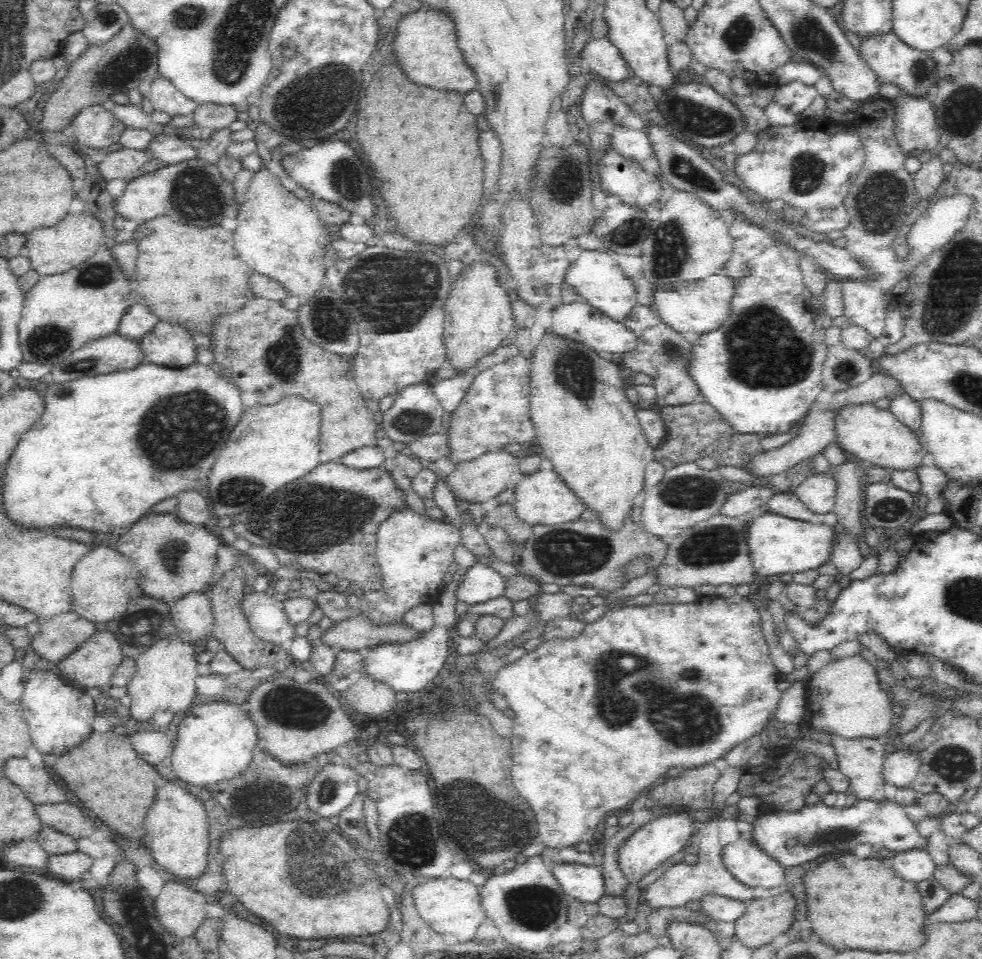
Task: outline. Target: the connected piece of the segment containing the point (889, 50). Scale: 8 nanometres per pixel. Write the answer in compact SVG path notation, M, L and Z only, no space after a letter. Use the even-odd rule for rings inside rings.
M890 32L890 35L887 36L862 41L861 49L861 58L879 81L882 84L894 85L900 94L914 99L928 99L930 92L939 86L941 68L939 68L937 60L932 57L931 52L909 46L896 33Z

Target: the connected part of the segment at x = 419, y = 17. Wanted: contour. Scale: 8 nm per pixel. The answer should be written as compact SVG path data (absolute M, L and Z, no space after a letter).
M429 7L411 12L400 21L398 34L394 54L412 80L434 88L454 88L466 93L477 88L478 76L459 46L456 21L448 9Z

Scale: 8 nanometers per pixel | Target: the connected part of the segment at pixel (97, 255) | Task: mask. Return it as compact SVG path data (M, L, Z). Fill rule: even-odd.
M103 242L89 259L66 272L42 275L38 284L25 292L19 323L23 359L53 366L87 342L118 333L122 318L136 303L135 286L135 276L122 267L110 242Z

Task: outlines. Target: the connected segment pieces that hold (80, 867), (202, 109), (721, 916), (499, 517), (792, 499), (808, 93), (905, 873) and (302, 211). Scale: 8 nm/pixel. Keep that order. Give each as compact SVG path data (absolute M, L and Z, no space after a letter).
M74 852L72 854L62 854L58 856L50 856L50 868L47 872L49 875L57 877L67 883L81 884L83 883L82 876L88 874L92 860L87 854L83 852Z
M202 102L192 115L196 126L203 127L207 133L213 129L229 126L237 120L238 108L235 104Z
M702 893L698 902L701 910L712 918L712 922L732 921L734 923L744 914L746 903L714 893Z
M514 501L502 502L485 516L485 525L500 526L511 541L522 545L533 534L533 525L523 520L514 507Z
M774 493L768 499L768 511L781 516L786 516L794 520L804 520L813 524L834 524L836 518L832 514L820 514L810 510L798 493Z
M799 81L788 84L775 85L774 104L781 106L783 111L801 115L814 101L818 90L814 86L807 86Z
M926 850L898 852L893 856L893 869L897 875L911 883L934 877L937 864Z
M262 166L255 173L248 182L248 190L237 216L234 248L250 268L286 284L290 294L300 297L314 294L325 282L324 274L328 266L325 247L331 241L327 226L309 201L286 190L270 170Z

